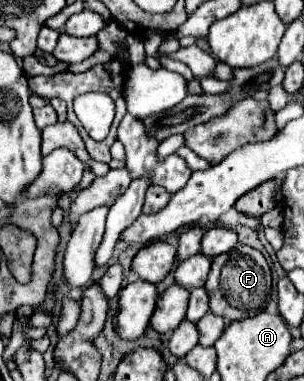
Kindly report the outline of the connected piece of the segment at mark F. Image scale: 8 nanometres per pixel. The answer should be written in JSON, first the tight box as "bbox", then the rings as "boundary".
{"bbox":[204,247,272,321],"boundary":[[[236,247],[224,255],[218,255],[212,261],[212,269],[208,281],[204,285],[210,297],[210,311],[230,321],[240,321],[246,317],[254,317],[264,311],[270,289],[272,289],[272,275],[266,259],[260,251],[252,247]]]}

